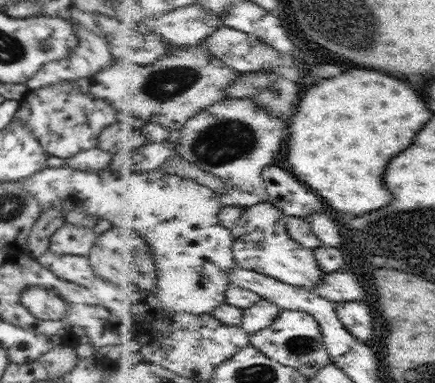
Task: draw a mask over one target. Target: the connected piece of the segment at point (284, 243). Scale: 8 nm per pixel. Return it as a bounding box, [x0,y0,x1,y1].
[233,201,328,290]

